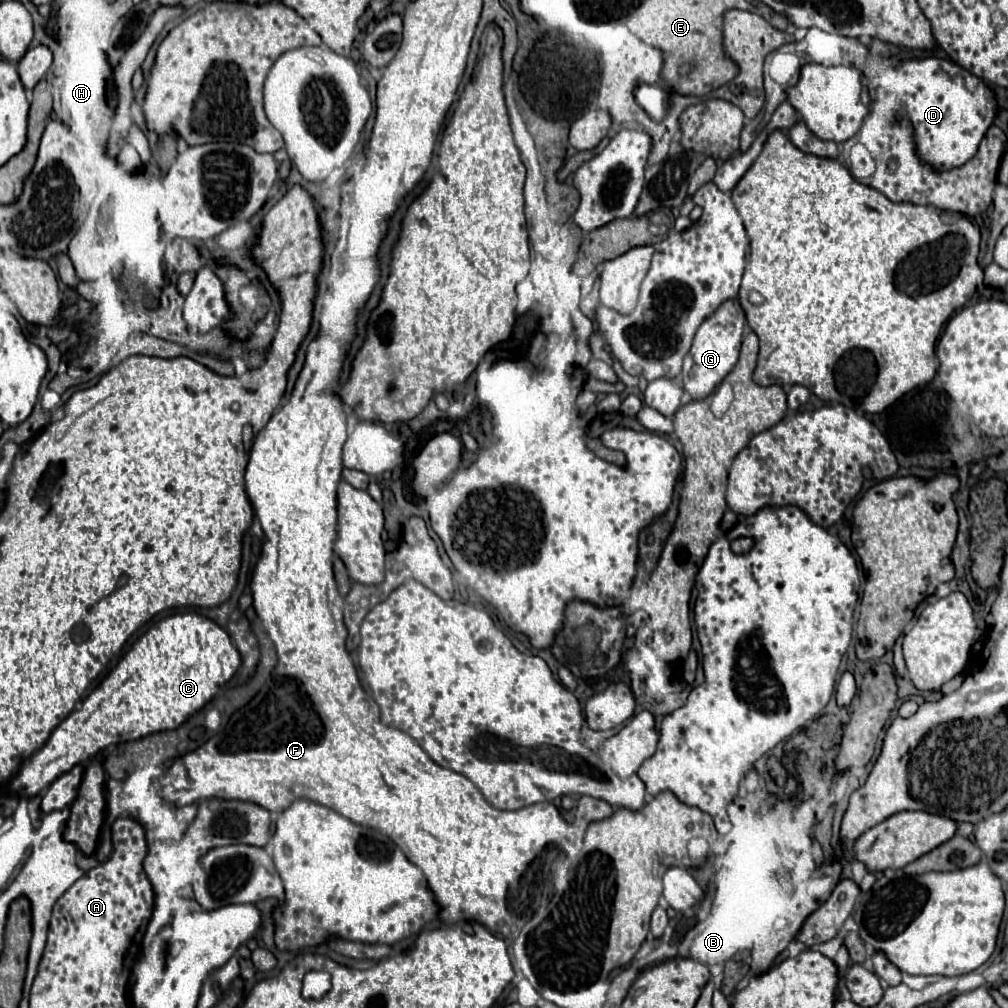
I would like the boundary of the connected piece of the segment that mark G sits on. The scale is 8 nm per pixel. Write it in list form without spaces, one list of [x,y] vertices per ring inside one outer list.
[[[729,299],[721,303],[721,307],[717,307],[717,311],[701,323],[689,353],[681,361],[681,375],[678,379],[685,387],[684,404],[692,399],[705,399],[707,395],[711,395],[715,387],[725,379],[725,375],[735,367],[739,359],[739,347],[741,347],[745,323],[747,323],[747,317],[737,299]]]

